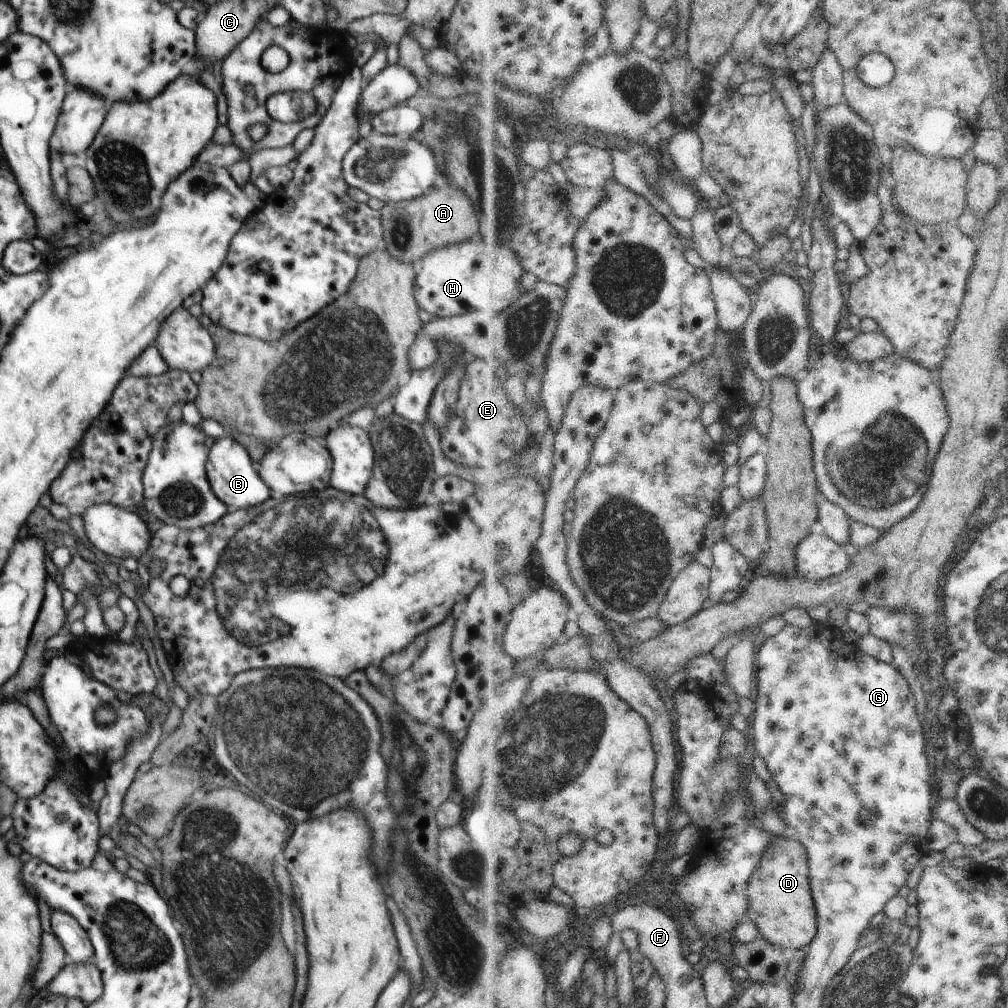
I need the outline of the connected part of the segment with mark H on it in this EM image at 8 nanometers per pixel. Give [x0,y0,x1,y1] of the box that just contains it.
[413,235,527,318]

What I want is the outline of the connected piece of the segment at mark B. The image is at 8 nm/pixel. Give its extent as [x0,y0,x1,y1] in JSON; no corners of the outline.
[205,437,270,510]

